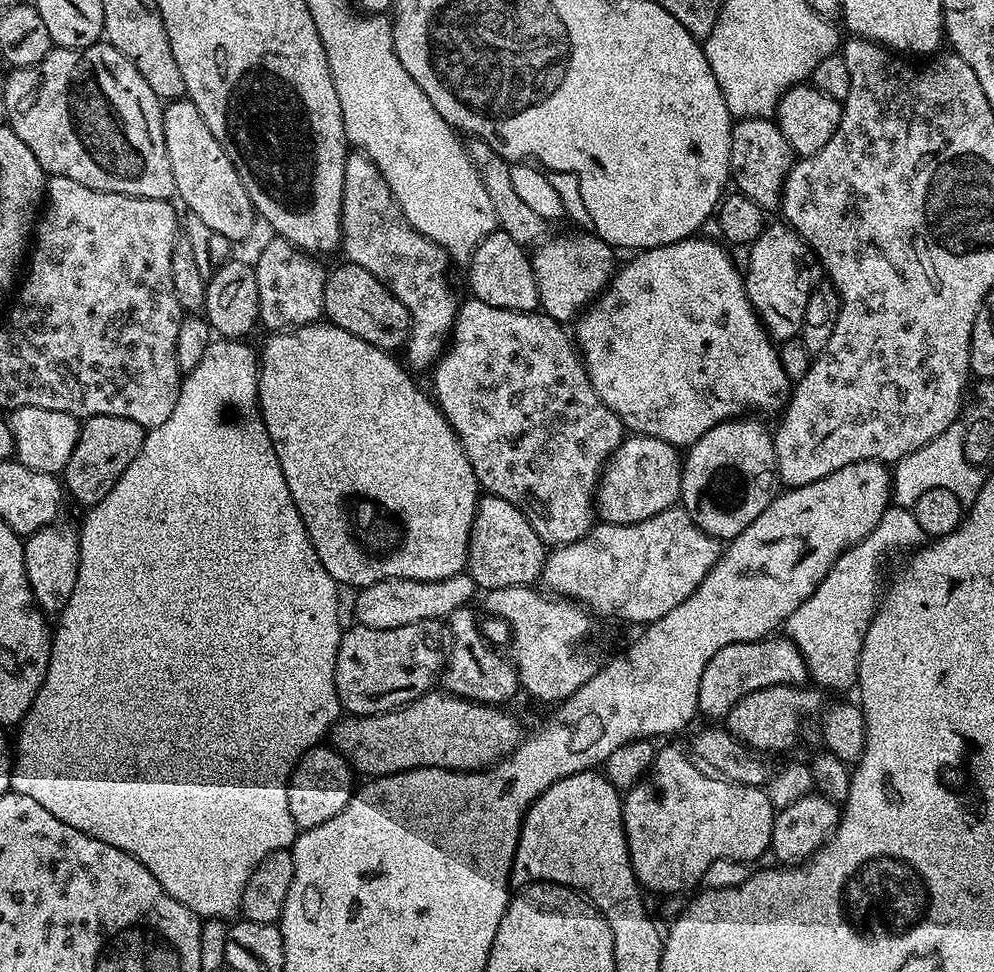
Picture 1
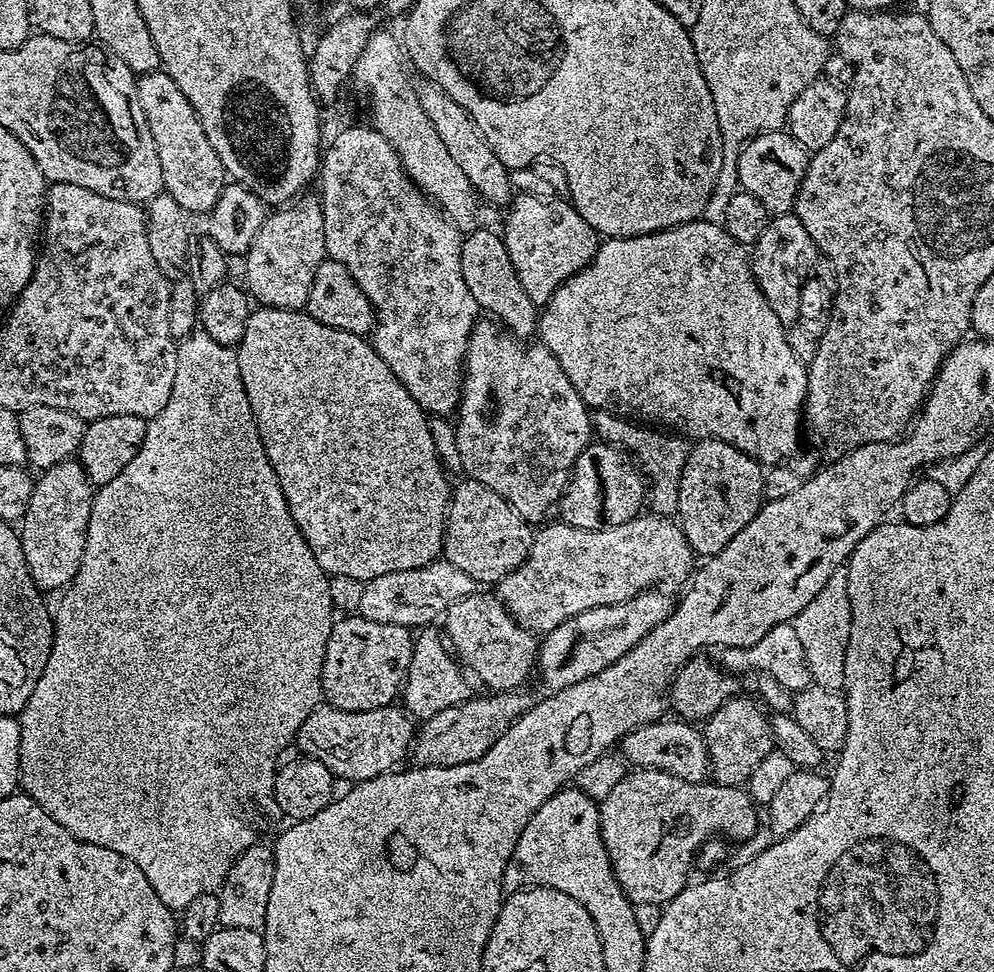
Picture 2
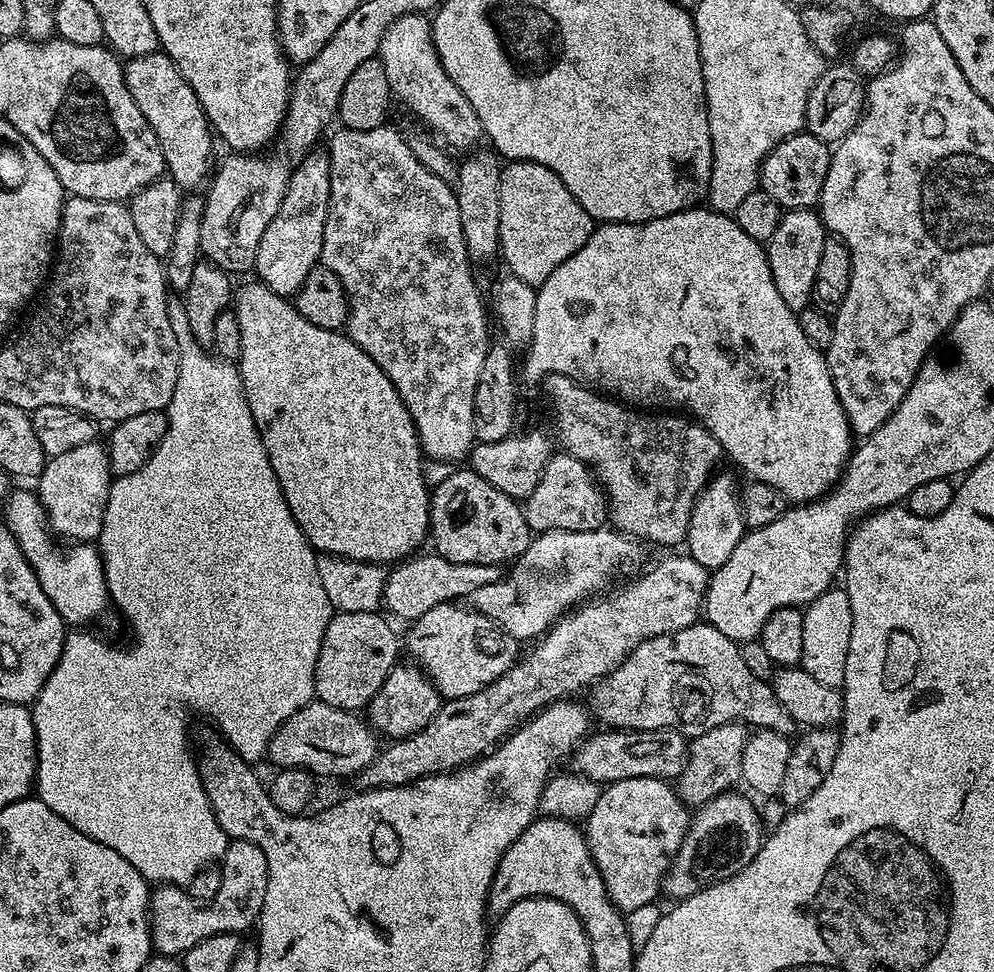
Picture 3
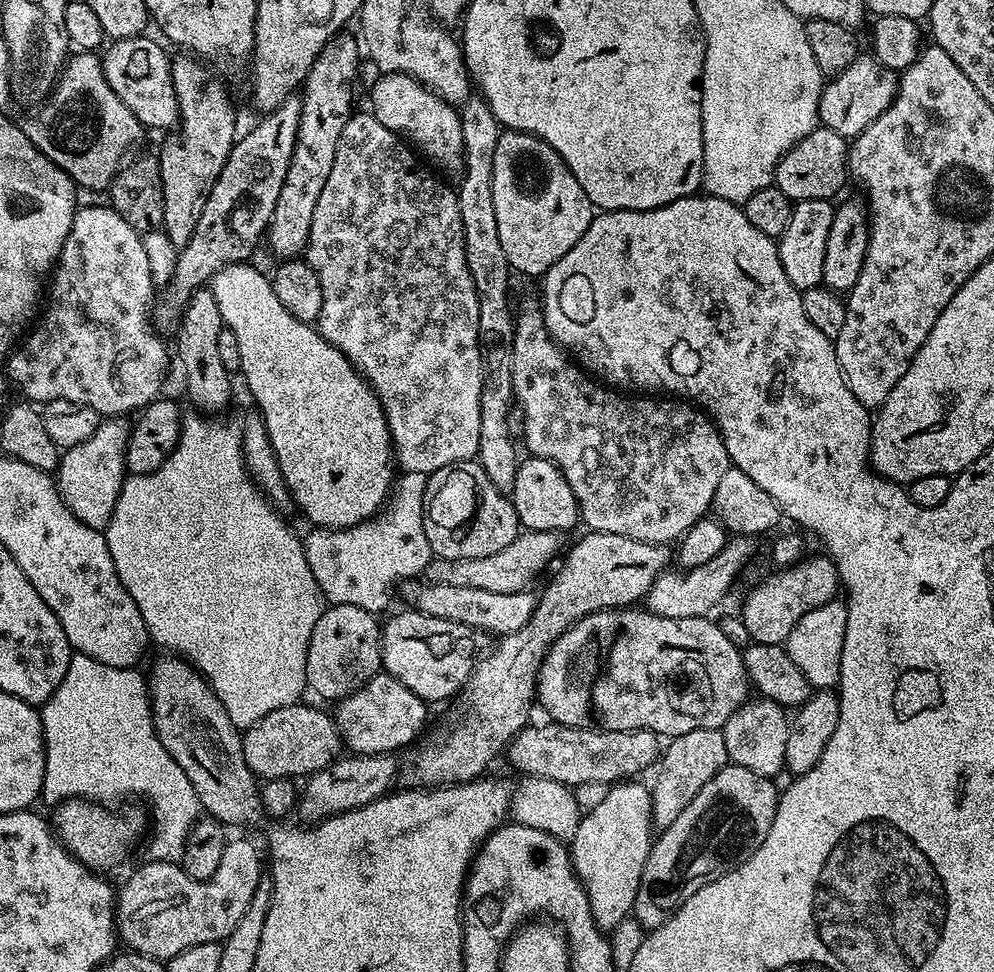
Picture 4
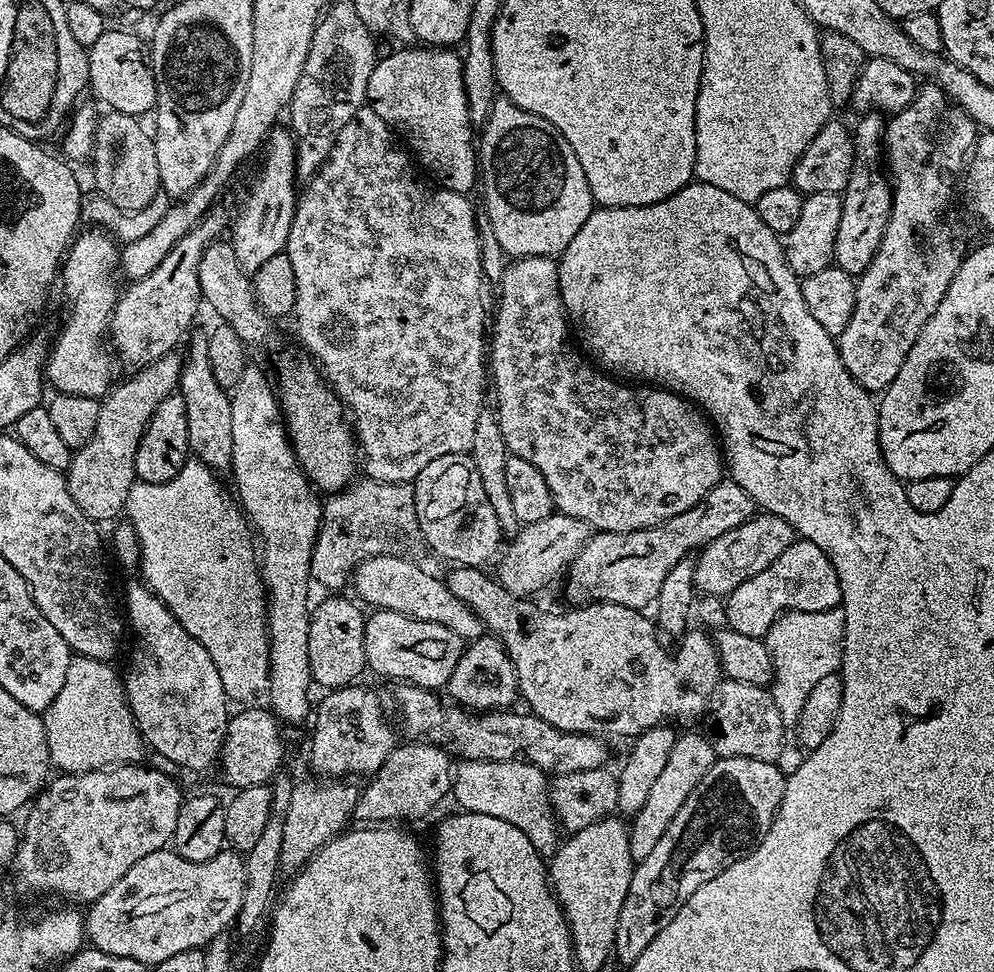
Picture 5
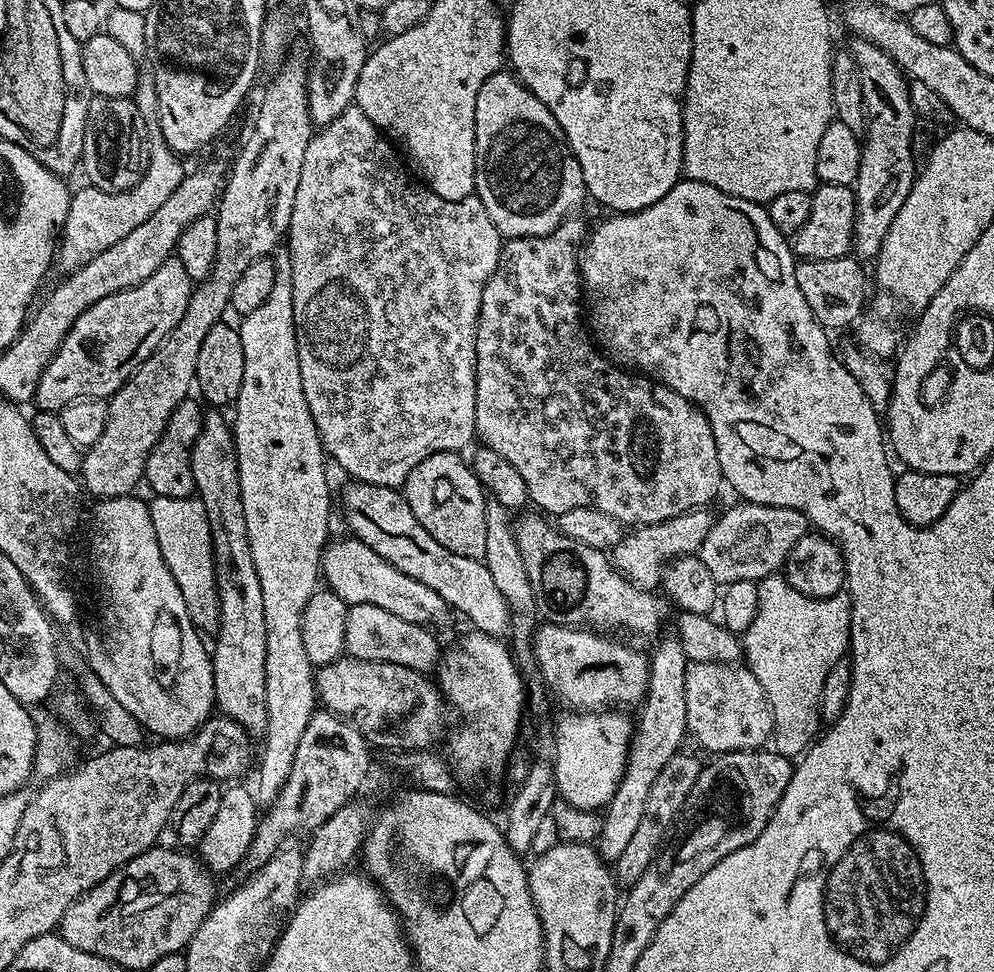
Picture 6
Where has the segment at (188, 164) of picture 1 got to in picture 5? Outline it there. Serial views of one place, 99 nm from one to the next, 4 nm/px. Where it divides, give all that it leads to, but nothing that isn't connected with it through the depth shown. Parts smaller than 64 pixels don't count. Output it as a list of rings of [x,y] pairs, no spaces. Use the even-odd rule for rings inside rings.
[[[105,29],[101,38],[87,49],[88,80],[91,91],[111,111],[141,117],[155,109],[157,84],[154,82],[151,49],[134,34],[122,30]]]

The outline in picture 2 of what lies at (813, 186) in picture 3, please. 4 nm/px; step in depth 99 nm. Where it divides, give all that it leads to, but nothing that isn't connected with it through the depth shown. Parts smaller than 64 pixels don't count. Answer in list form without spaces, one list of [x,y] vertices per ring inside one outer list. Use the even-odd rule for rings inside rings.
[[[781,130],[758,134],[740,150],[736,165],[741,189],[754,194],[754,198],[758,198],[770,214],[791,213],[808,173],[809,161],[810,149],[802,146],[802,142],[798,142],[798,138],[794,138],[791,132]]]

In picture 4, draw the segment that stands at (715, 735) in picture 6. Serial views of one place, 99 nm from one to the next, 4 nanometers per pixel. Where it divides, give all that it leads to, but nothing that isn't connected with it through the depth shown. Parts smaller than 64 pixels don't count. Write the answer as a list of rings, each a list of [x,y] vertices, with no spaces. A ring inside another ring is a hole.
[[[752,698],[740,707],[732,717],[724,723],[722,729],[726,742],[726,754],[731,763],[746,766],[746,770],[754,770],[754,774],[762,774],[776,778],[779,772],[785,771],[784,755],[790,727],[789,717],[785,709],[772,700]]]

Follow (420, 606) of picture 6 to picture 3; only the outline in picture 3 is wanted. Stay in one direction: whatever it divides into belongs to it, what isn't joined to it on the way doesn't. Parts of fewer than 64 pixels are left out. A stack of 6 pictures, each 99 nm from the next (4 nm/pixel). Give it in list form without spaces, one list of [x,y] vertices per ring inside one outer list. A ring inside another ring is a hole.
[[[608,526],[596,528],[593,532],[541,532],[533,535],[527,550],[516,557],[507,569],[509,572],[505,571],[498,582],[490,582],[490,586],[474,590],[470,597],[471,607],[493,620],[516,641],[535,641],[543,637],[573,605],[596,594],[591,592],[596,592],[603,586],[611,568],[634,559],[636,547],[638,544],[633,537]]]

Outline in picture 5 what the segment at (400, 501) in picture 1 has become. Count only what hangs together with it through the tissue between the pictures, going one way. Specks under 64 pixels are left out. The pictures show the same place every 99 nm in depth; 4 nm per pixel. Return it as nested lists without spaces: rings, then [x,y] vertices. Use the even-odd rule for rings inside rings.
[[[227,239],[212,241],[202,254],[202,262],[198,266],[198,286],[203,303],[208,304],[220,315],[219,319],[228,324],[242,338],[245,346],[260,344],[271,334],[270,317],[261,312],[256,304],[252,281],[249,273],[238,266],[238,258],[234,258],[234,250]],[[299,355],[284,356],[280,360],[280,377],[274,380],[276,394],[280,397],[280,410],[284,413],[292,449],[313,488],[324,494],[337,493],[347,488],[357,475],[358,445],[346,419],[344,405],[332,393],[315,363],[307,355]]]

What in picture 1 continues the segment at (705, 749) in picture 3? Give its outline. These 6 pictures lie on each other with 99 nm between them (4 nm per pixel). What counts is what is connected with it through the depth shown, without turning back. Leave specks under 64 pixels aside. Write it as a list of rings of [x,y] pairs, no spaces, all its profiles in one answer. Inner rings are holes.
[[[775,684],[772,688],[754,690],[754,694],[746,694],[728,711],[726,727],[736,739],[747,744],[755,752],[784,752],[796,736],[795,728],[800,724],[800,716],[817,715],[812,704],[819,702],[821,693],[811,692],[810,689],[808,686]]]

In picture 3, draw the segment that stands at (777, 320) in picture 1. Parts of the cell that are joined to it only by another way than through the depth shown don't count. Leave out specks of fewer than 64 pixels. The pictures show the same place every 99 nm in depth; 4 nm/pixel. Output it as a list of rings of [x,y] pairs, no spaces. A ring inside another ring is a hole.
[[[794,208],[781,215],[778,230],[774,230],[774,238],[766,242],[768,265],[774,278],[774,286],[778,286],[782,302],[786,302],[792,312],[799,314],[803,308],[813,303],[815,275],[818,274],[818,262],[821,261],[825,239],[826,229],[819,211]]]

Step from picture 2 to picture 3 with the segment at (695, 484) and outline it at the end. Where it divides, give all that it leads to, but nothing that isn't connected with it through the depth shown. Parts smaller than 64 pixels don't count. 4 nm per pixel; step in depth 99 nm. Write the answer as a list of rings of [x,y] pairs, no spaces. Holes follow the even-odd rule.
[[[717,471],[705,484],[694,502],[694,510],[690,514],[690,526],[686,537],[687,555],[694,558],[694,562],[705,566],[719,566],[734,554],[734,546],[744,537],[746,521],[742,492],[736,488],[736,480],[728,472]]]

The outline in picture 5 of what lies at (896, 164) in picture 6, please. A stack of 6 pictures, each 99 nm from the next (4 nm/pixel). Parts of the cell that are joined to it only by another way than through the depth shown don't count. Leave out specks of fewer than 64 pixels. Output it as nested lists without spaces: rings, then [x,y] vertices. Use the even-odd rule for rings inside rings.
[[[869,110],[859,119],[852,132],[854,161],[849,181],[841,192],[842,215],[838,222],[833,256],[835,265],[853,276],[859,276],[873,261],[892,212],[891,181],[882,165],[885,117],[875,110]]]

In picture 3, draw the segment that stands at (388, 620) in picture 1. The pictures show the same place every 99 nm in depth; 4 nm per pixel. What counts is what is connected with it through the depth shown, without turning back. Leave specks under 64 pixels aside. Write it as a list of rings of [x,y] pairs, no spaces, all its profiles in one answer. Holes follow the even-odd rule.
[[[439,554],[432,556],[413,555],[403,562],[397,563],[387,573],[385,582],[383,607],[389,608],[396,616],[401,616],[405,622],[416,620],[426,610],[434,610],[434,606],[449,602],[458,602],[470,598],[474,590],[481,586],[490,586],[490,582],[498,582],[502,572],[495,564],[467,564],[466,562],[450,562]]]

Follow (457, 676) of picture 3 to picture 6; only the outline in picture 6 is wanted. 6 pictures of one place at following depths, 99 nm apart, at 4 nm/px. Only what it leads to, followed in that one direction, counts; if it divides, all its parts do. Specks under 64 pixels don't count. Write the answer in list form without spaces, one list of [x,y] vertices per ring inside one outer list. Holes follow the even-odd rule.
[[[369,604],[351,605],[346,614],[346,638],[344,651],[354,658],[377,660],[378,662],[394,662],[398,666],[410,666],[414,670],[428,674],[437,667],[442,655],[442,644],[425,625],[406,622],[406,618],[398,618],[398,614],[390,614],[390,610],[382,610],[382,606]]]

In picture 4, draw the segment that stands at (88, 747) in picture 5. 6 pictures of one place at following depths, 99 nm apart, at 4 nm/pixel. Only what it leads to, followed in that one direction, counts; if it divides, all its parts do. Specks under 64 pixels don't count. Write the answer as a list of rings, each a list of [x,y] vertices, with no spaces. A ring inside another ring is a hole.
[[[75,653],[71,662],[68,663],[66,677],[58,686],[58,690],[48,699],[40,710],[41,720],[43,722],[44,734],[44,776],[43,776],[43,790],[41,797],[44,802],[50,803],[54,806],[63,800],[70,799],[89,799],[93,803],[115,804],[124,799],[126,796],[142,796],[149,798],[153,803],[150,810],[150,824],[160,824],[160,816],[172,816],[172,812],[180,812],[180,816],[184,816],[184,812],[188,812],[188,808],[192,808],[192,816],[200,816],[201,807],[198,802],[197,795],[194,794],[194,788],[190,784],[190,780],[186,778],[182,768],[174,762],[172,756],[162,746],[160,739],[156,734],[156,729],[153,726],[152,708],[148,701],[148,688],[146,685],[145,677],[138,674],[137,669],[120,668],[106,666],[104,663],[98,663],[90,659],[86,655]]]

